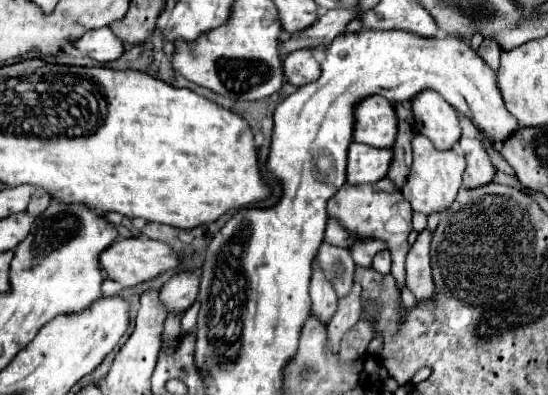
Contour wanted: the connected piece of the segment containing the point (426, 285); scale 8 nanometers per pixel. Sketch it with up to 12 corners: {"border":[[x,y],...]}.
{"border":[[424,229],[406,257],[402,301],[432,299],[430,229]]}

